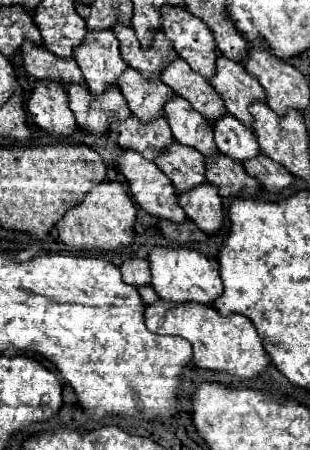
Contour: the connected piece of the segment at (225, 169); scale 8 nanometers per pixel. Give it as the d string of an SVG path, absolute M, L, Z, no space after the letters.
M223 153L213 155L211 159L207 159L207 183L215 185L219 189L221 197L255 197L257 191L259 191L257 179L249 177L241 163L235 163L233 159L229 159Z

